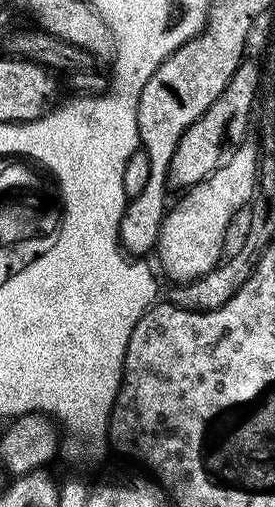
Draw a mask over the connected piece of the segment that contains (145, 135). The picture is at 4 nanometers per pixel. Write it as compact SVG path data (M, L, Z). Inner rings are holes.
M210 20L197 36L185 40L157 68L155 75L147 79L147 87L143 87L143 95L139 95L137 104L137 140L149 160L149 174L145 177L145 186L134 197L132 194L121 216L121 244L130 254L154 252L157 236L161 233L161 221L167 212L165 193L171 155L175 155L175 147L187 127L191 127L191 123L202 117L211 103L223 95L231 75L235 75L246 56L245 40L248 37L249 25L245 21Z

